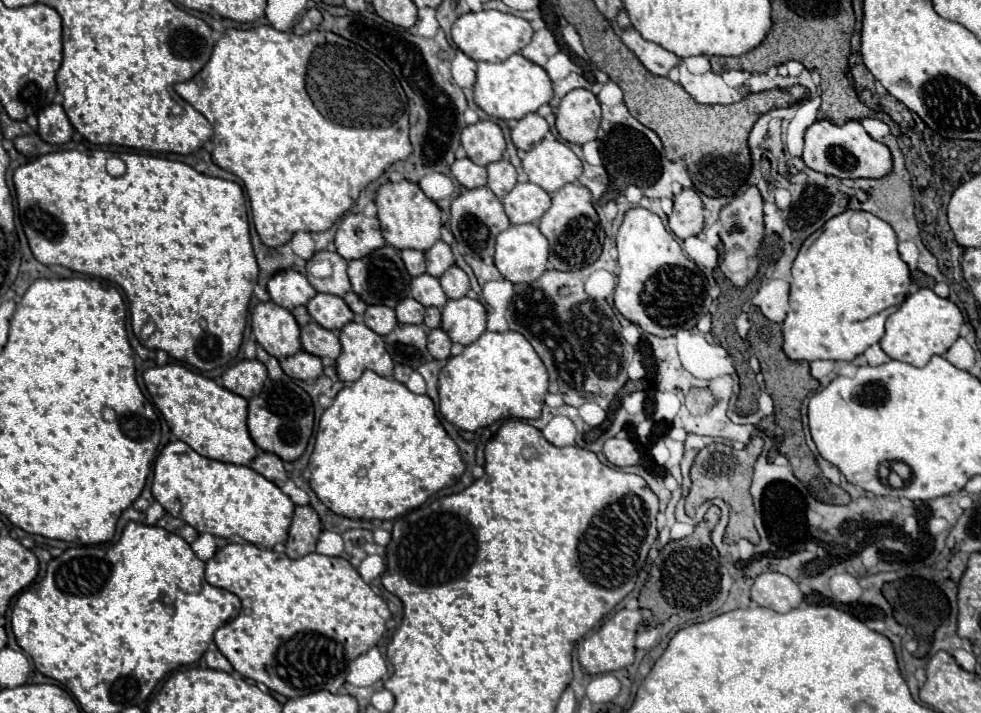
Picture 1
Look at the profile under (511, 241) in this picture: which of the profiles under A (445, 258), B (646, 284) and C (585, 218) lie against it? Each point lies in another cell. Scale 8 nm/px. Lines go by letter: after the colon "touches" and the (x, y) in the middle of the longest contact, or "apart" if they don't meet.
A: apart
B: apart
C: touches (546, 239)

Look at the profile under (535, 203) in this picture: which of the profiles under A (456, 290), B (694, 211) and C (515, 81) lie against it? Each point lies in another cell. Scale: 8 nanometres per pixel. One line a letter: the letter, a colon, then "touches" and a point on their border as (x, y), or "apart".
A: apart
B: apart
C: apart

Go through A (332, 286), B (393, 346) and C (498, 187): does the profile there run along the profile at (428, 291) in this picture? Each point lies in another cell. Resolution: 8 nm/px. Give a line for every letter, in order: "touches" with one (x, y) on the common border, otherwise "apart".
A: apart
B: apart
C: apart

